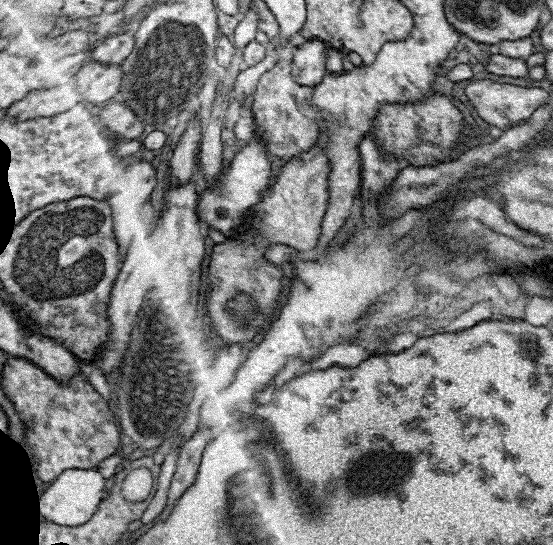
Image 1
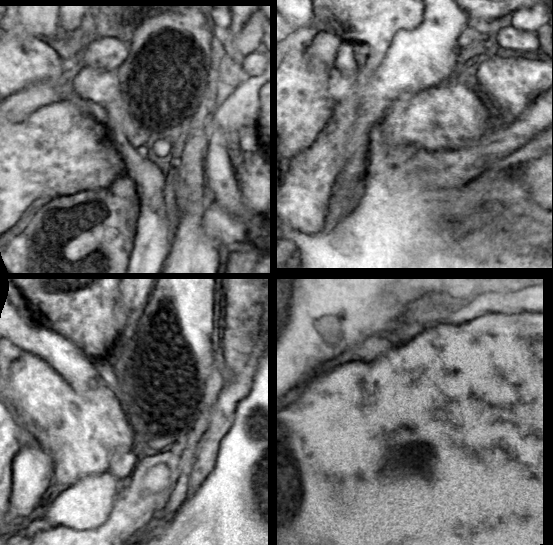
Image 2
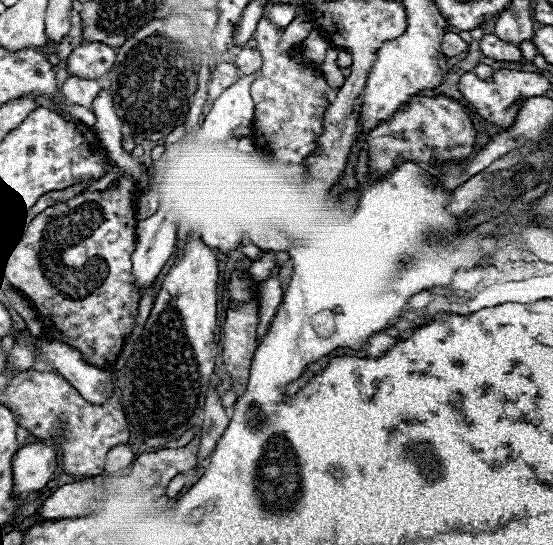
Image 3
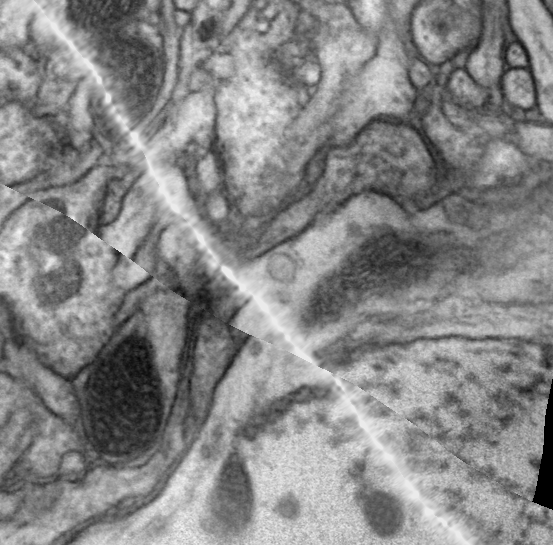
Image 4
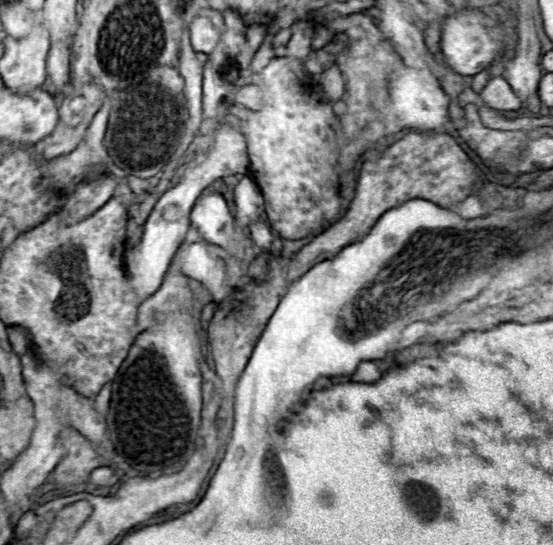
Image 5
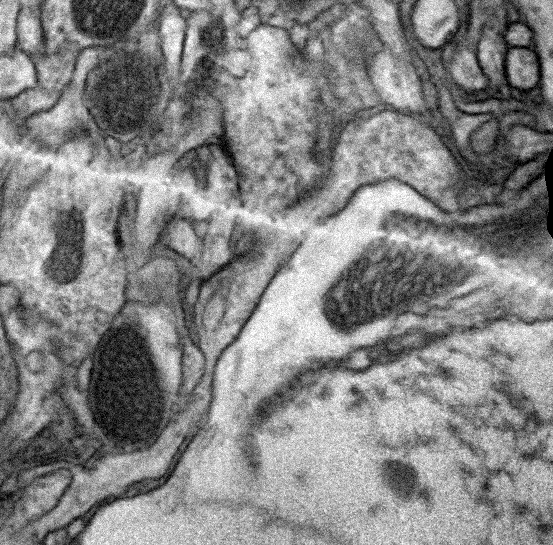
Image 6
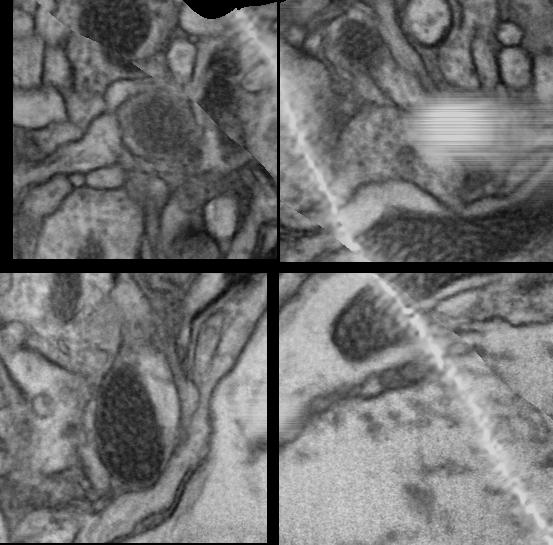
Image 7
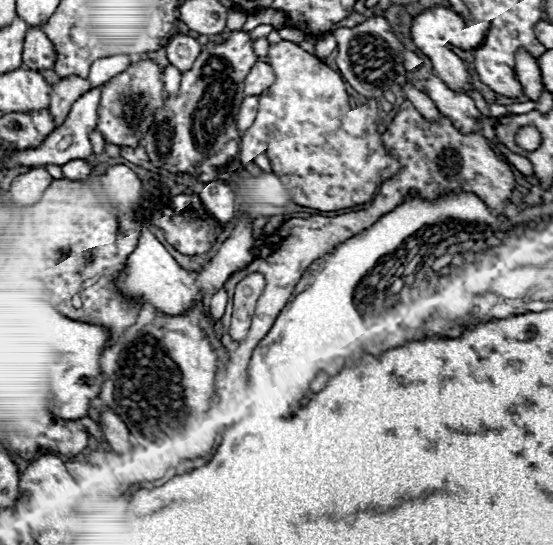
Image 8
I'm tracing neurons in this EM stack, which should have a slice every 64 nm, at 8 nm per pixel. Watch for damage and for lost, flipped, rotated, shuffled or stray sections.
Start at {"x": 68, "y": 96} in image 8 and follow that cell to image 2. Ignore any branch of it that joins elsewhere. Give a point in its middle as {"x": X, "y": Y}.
{"x": 109, "y": 54}

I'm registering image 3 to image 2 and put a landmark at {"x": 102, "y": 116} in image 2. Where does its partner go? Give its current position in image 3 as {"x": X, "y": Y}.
{"x": 94, "y": 120}

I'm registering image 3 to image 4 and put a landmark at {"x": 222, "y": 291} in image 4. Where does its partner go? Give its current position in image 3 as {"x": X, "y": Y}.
{"x": 267, "y": 274}

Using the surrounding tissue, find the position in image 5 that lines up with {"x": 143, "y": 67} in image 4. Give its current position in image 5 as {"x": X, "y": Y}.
{"x": 169, "y": 107}

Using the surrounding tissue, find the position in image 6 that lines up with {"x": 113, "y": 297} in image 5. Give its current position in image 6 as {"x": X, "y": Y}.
{"x": 103, "y": 262}

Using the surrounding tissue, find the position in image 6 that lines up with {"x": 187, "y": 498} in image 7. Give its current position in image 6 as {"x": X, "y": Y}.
{"x": 183, "y": 466}

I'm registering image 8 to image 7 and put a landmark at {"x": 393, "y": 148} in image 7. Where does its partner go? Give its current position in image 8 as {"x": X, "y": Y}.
{"x": 436, "y": 149}

